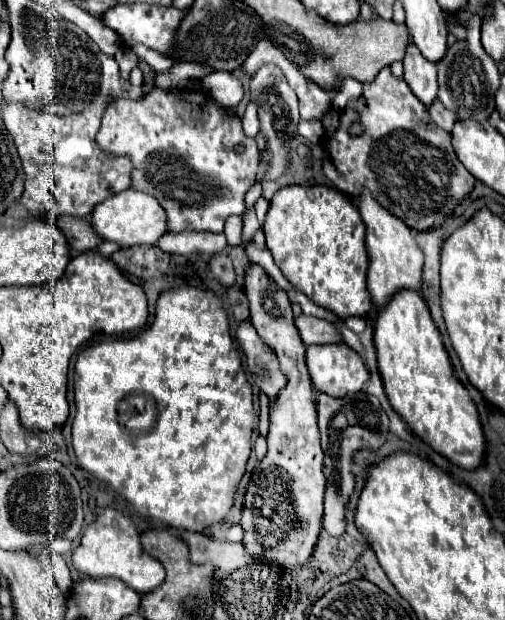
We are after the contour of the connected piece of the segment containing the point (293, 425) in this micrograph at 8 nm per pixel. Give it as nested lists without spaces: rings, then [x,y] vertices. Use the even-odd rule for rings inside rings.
[[[251,265],[247,269],[245,277],[245,295],[251,305],[251,321],[257,329],[263,343],[277,355],[281,373],[287,377],[287,385],[279,391],[279,395],[271,401],[269,407],[269,435],[267,435],[267,449],[269,453],[261,461],[261,465],[269,465],[269,471],[259,471],[251,475],[251,481],[245,491],[243,499],[243,515],[241,515],[241,527],[243,527],[243,547],[245,553],[251,557],[265,555],[267,559],[275,559],[279,567],[285,571],[299,571],[309,557],[313,555],[319,531],[323,529],[323,495],[327,487],[327,479],[323,475],[323,449],[319,443],[319,417],[317,417],[317,405],[313,399],[313,383],[305,365],[305,343],[299,337],[299,331],[293,323],[291,303],[287,299],[287,293],[279,289],[257,265]]]

